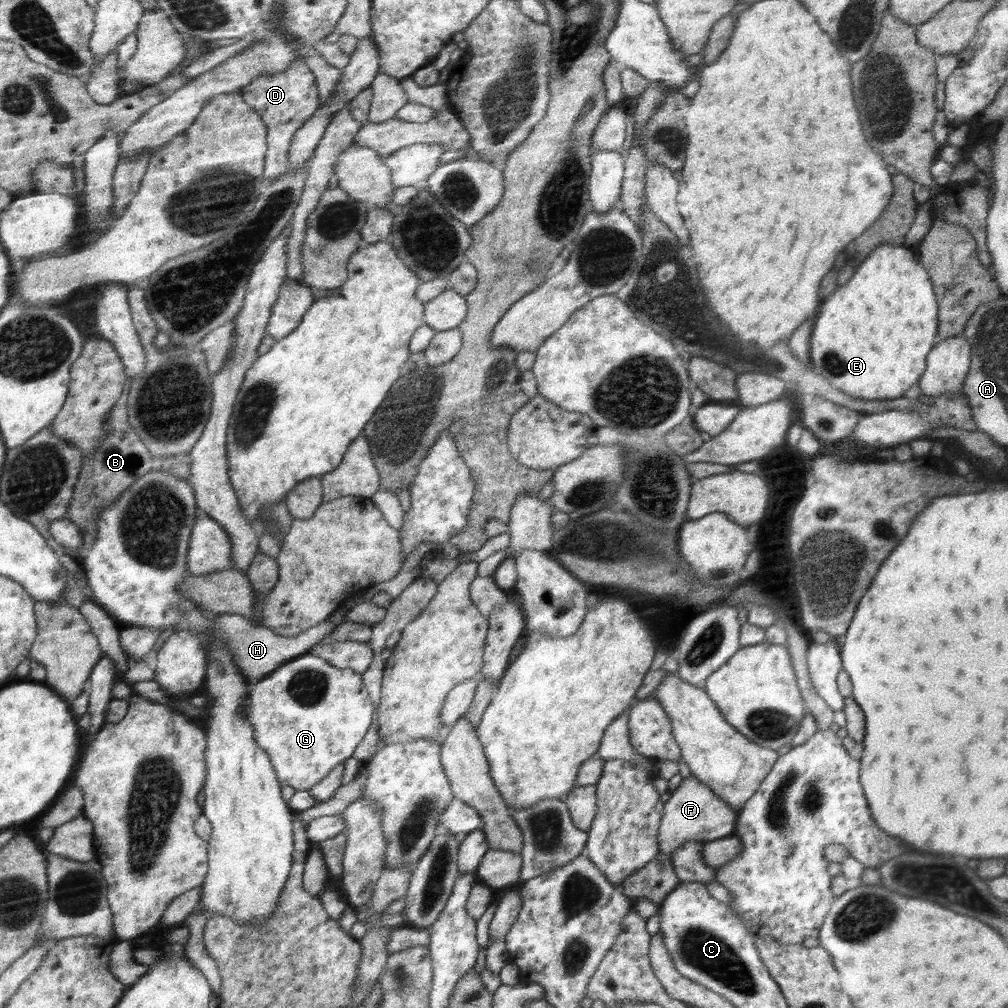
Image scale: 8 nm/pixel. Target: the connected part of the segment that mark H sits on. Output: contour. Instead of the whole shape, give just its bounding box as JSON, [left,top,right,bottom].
[215,614,333,684]

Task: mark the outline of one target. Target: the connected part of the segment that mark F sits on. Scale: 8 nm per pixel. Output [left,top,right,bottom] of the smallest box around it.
[658,775,738,856]

